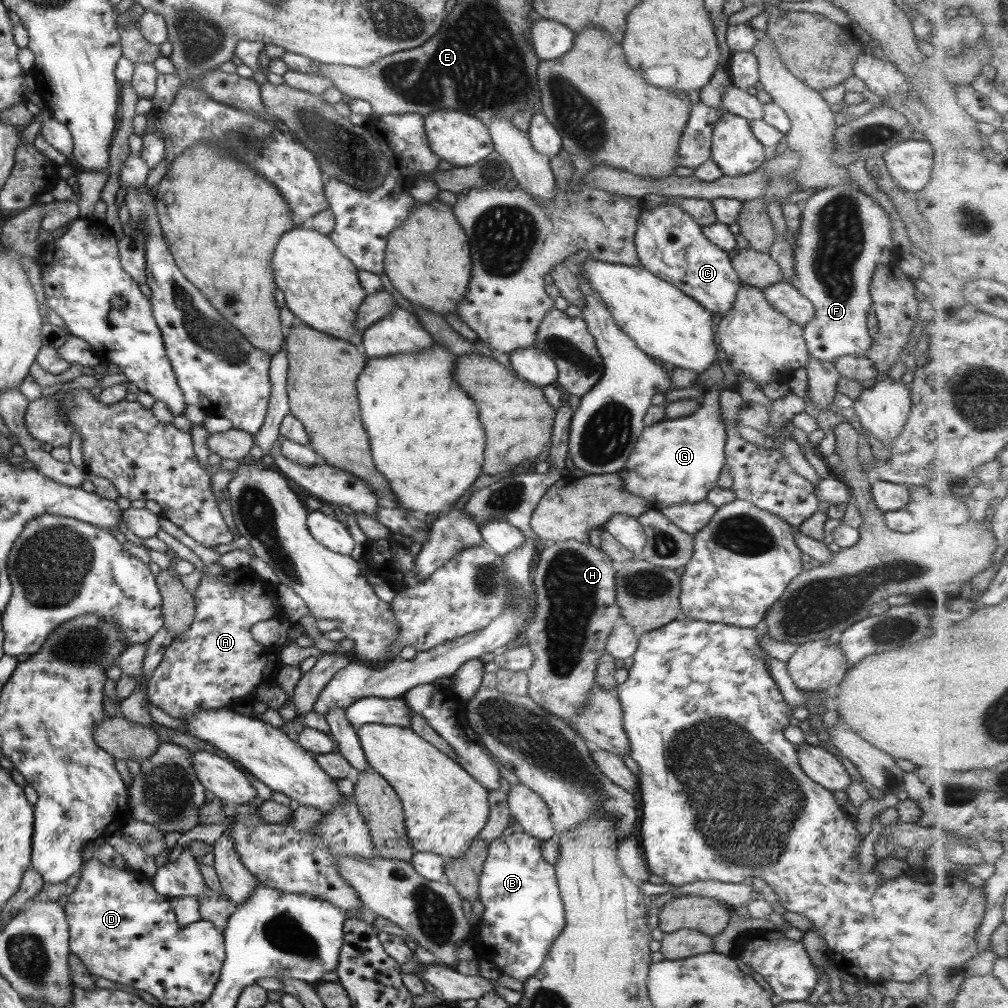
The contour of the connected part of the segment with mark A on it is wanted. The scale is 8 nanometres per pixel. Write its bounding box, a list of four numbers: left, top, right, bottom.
[145,514,281,722]

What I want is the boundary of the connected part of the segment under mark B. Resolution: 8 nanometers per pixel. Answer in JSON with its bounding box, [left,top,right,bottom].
[468,832,565,982]

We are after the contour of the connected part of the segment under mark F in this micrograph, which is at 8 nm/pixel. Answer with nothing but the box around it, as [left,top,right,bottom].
[788,179,895,363]

